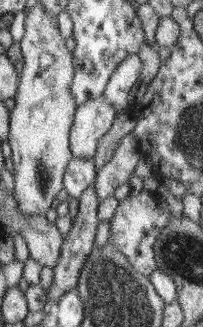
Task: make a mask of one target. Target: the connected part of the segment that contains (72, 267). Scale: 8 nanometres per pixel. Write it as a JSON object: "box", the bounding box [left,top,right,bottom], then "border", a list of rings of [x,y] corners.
{"box":[47,183,100,303],"border":[[[94,183],[89,185],[81,195],[79,195],[79,199],[80,203],[76,219],[72,222],[69,234],[62,242],[57,266],[53,268],[53,284],[49,286],[49,293],[47,294],[49,301],[54,301],[56,303],[63,297],[63,295],[65,295],[65,293],[67,293],[67,290],[75,289],[77,287],[77,284],[79,284],[79,274],[81,274],[84,260],[88,258],[94,246],[95,232],[99,222],[97,218],[97,208],[99,208],[100,204],[100,200],[94,189]]]}

